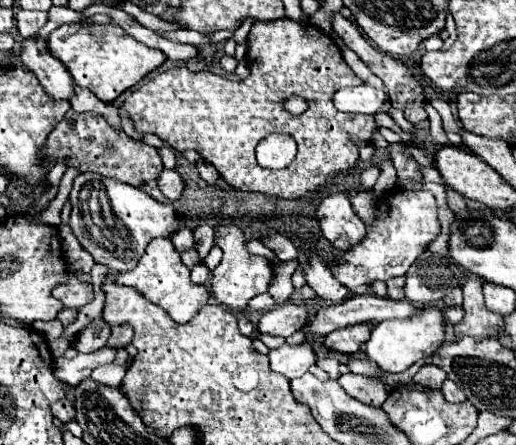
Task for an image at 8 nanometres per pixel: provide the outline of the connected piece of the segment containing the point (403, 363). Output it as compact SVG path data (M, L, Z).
M426 307L422 317L414 317L414 321L382 321L372 327L370 339L366 341L366 357L374 361L380 369L388 373L402 373L416 361L432 355L442 343L442 313L434 307Z

